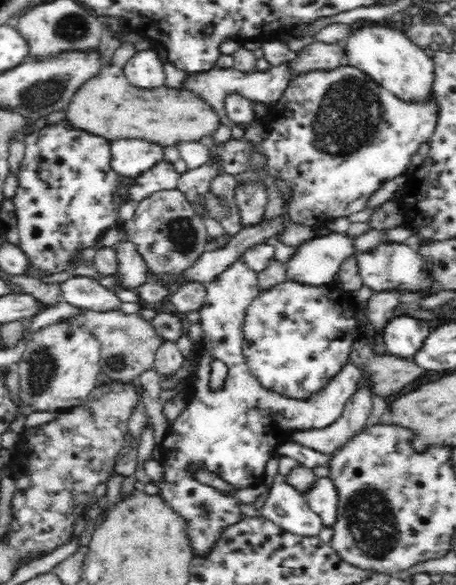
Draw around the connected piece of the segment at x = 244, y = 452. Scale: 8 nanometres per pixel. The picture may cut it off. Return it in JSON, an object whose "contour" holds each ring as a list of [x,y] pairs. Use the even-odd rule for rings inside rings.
{"contour":[[[253,246],[243,251],[233,263],[231,263],[213,282],[207,283],[207,296],[205,304],[201,307],[201,330],[203,336],[201,350],[199,350],[199,364],[195,368],[193,376],[187,376],[187,392],[185,402],[187,406],[181,410],[181,414],[171,424],[171,430],[167,430],[167,440],[162,440],[161,450],[161,482],[158,495],[175,514],[185,518],[185,534],[187,540],[195,552],[195,556],[206,556],[216,546],[223,536],[225,529],[237,524],[244,519],[241,512],[241,501],[235,498],[233,492],[243,488],[255,488],[264,484],[265,466],[271,458],[271,452],[279,445],[292,440],[292,435],[301,430],[321,428],[329,426],[341,416],[348,400],[360,388],[362,370],[351,362],[345,365],[328,383],[315,394],[305,399],[287,398],[282,394],[268,391],[259,379],[249,370],[248,359],[244,353],[243,323],[246,310],[260,293],[257,286],[257,274],[269,266],[269,262],[275,259],[275,248],[271,246]],[[221,360],[227,367],[227,377],[223,386],[213,390],[211,388],[211,362]],[[202,466],[207,472],[215,472],[231,488],[233,492],[217,490],[217,488],[206,487],[197,483],[195,476],[186,474],[187,470]]]}

